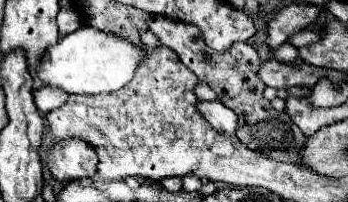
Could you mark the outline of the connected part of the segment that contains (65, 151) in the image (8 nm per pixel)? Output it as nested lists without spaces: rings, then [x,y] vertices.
[[[78,137],[56,141],[48,149],[48,171],[60,183],[66,185],[74,179],[92,177],[98,167],[98,155],[90,143]]]

